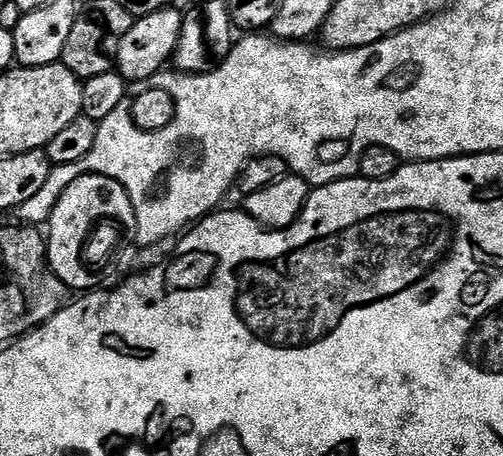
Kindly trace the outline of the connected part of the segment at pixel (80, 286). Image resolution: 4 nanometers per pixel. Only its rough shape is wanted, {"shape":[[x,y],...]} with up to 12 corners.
{"shape":[[83,174],[45,224],[46,266],[67,288],[102,286],[82,257],[100,222],[134,232],[121,182]]}

